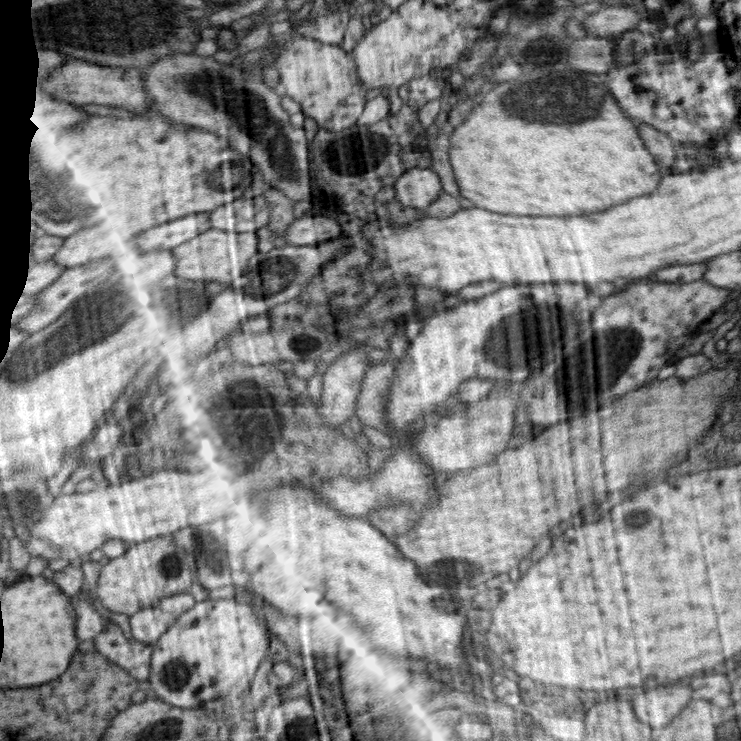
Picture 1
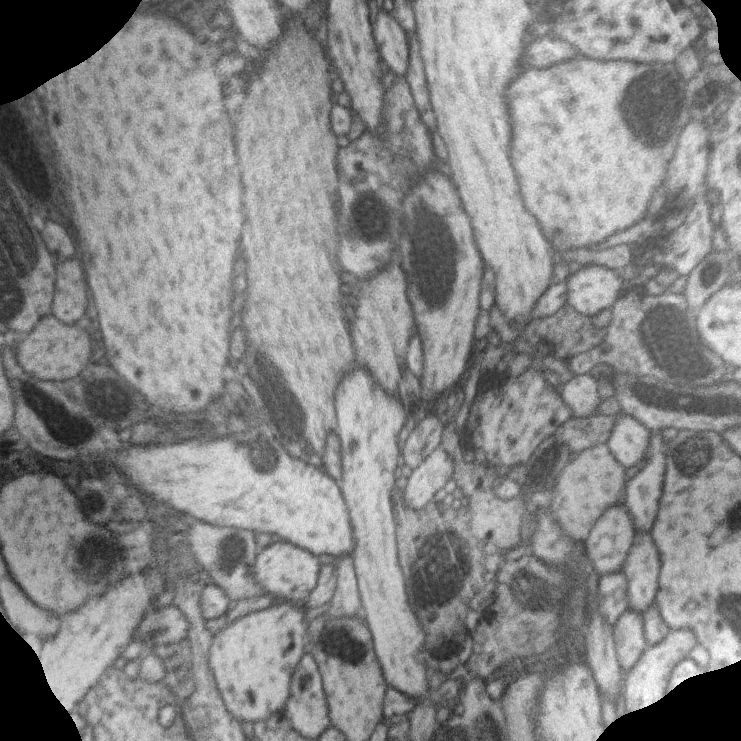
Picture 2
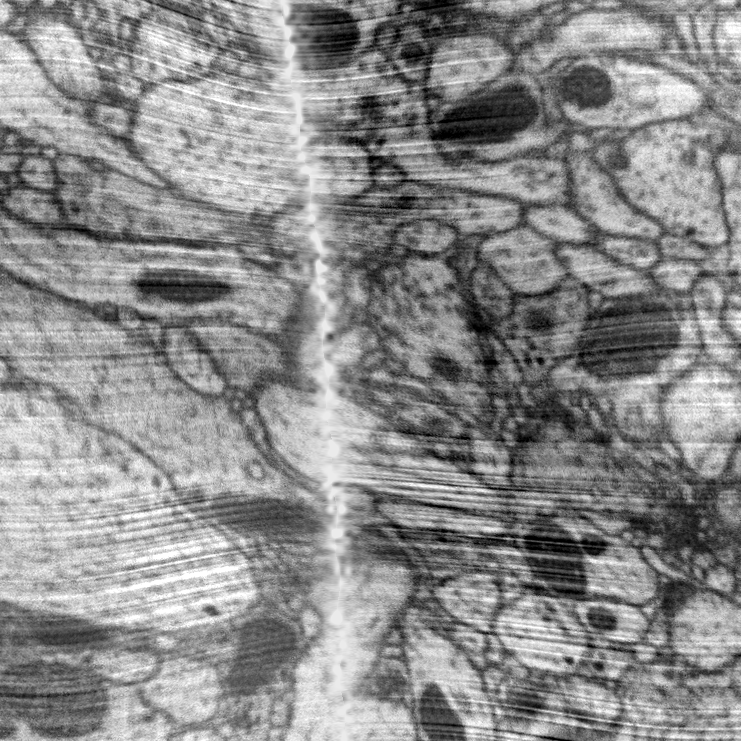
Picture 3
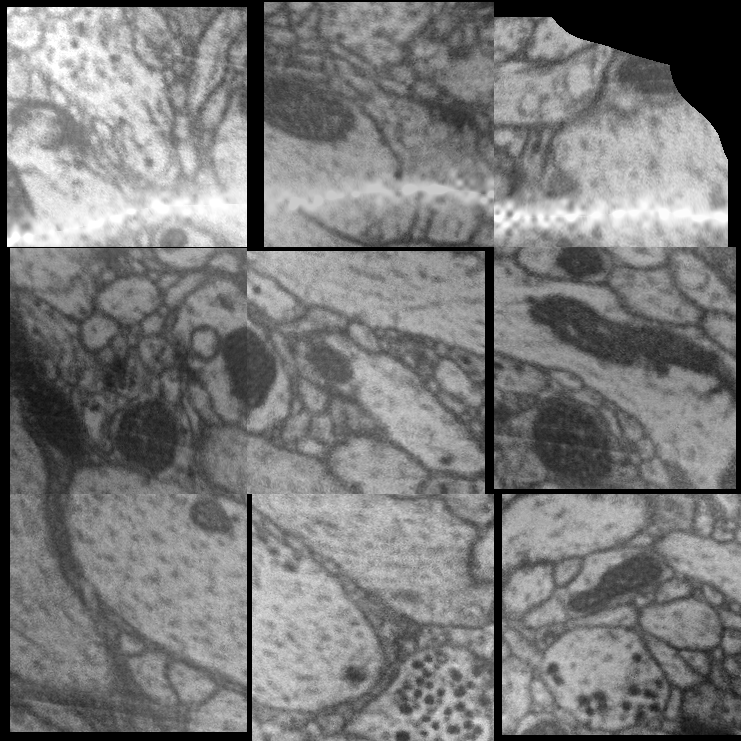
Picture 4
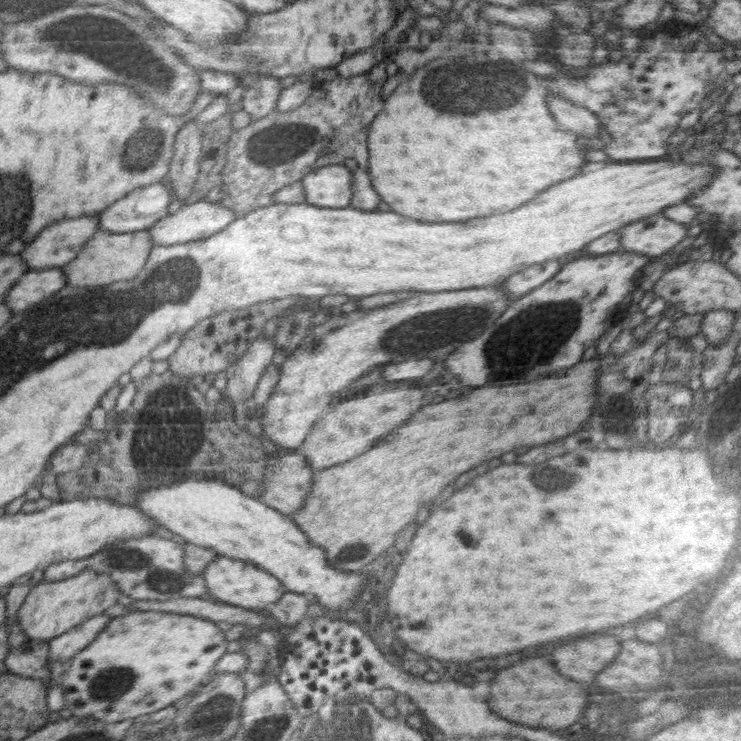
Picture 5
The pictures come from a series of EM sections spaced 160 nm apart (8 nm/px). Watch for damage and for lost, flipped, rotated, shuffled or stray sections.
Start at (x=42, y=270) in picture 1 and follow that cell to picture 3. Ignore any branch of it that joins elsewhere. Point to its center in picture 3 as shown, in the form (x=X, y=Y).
(x=676, y=274)

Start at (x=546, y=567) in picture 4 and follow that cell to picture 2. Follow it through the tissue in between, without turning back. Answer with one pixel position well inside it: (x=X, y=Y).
(x=290, y=572)

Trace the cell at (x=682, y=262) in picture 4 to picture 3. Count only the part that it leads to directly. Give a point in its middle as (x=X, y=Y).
(x=359, y=98)

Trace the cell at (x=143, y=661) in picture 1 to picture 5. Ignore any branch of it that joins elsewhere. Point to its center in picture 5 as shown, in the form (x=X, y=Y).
(x=30, y=660)

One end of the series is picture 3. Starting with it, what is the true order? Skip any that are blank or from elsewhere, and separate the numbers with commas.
3, 2, 1, 5, 4

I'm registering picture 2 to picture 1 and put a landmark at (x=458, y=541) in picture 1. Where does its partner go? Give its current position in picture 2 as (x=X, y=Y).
(x=312, y=417)

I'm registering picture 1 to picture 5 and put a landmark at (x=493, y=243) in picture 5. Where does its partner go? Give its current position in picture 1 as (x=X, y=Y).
(x=554, y=242)

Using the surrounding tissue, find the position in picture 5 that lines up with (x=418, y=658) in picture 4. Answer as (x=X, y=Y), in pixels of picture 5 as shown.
(x=340, y=611)

